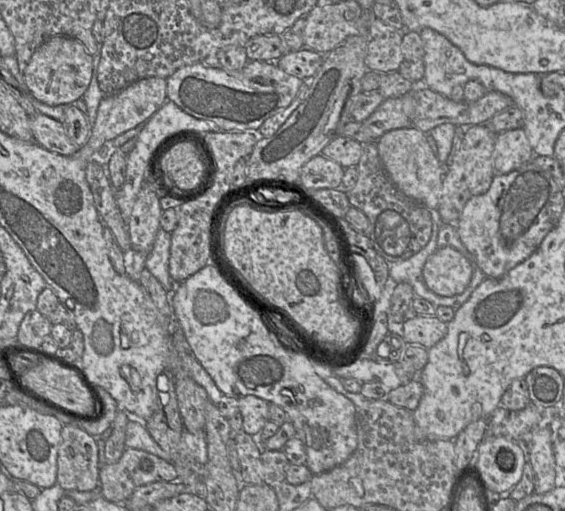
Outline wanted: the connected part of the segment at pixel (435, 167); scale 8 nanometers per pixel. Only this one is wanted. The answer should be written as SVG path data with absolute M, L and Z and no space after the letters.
M416 127L390 130L377 140L377 148L383 168L395 187L409 199L436 210L441 200L443 163L432 152L426 134Z

